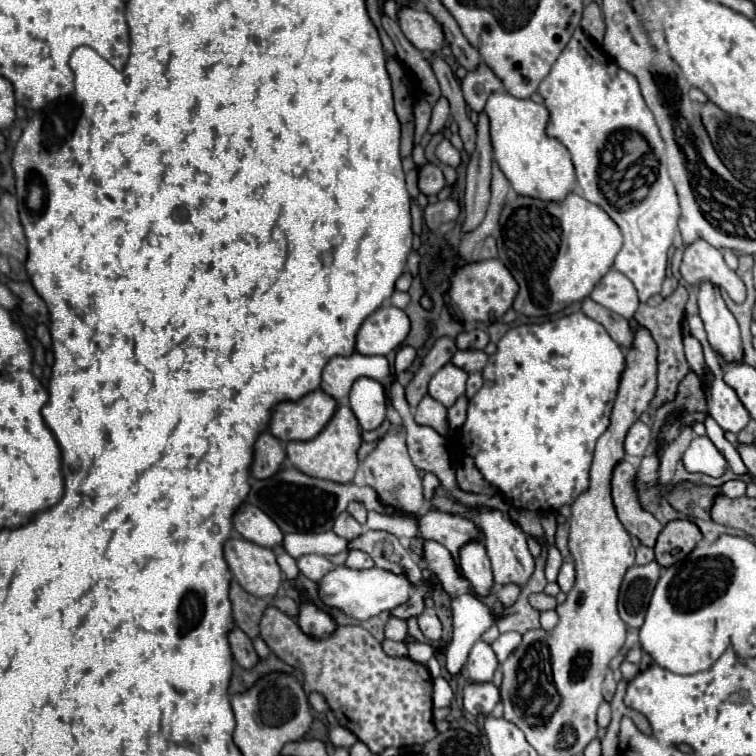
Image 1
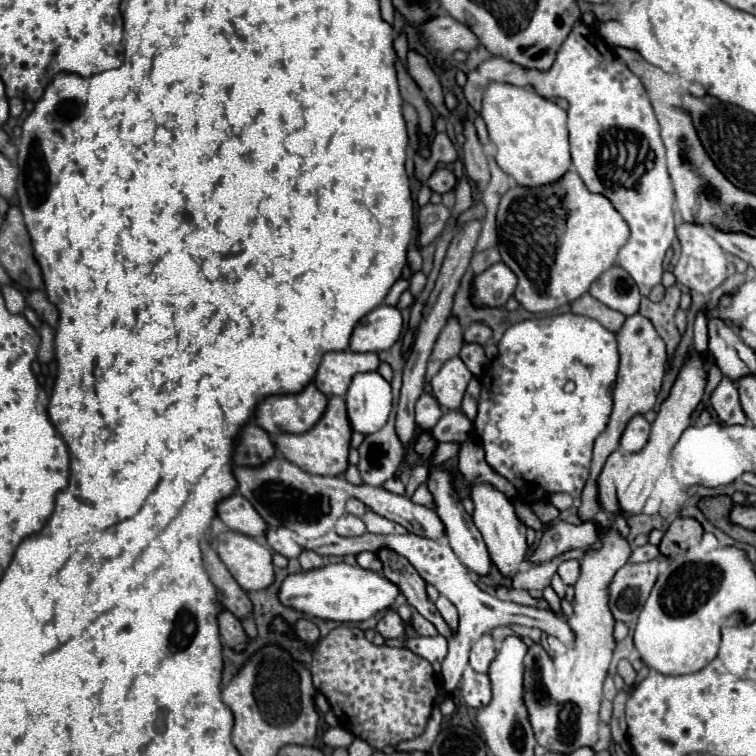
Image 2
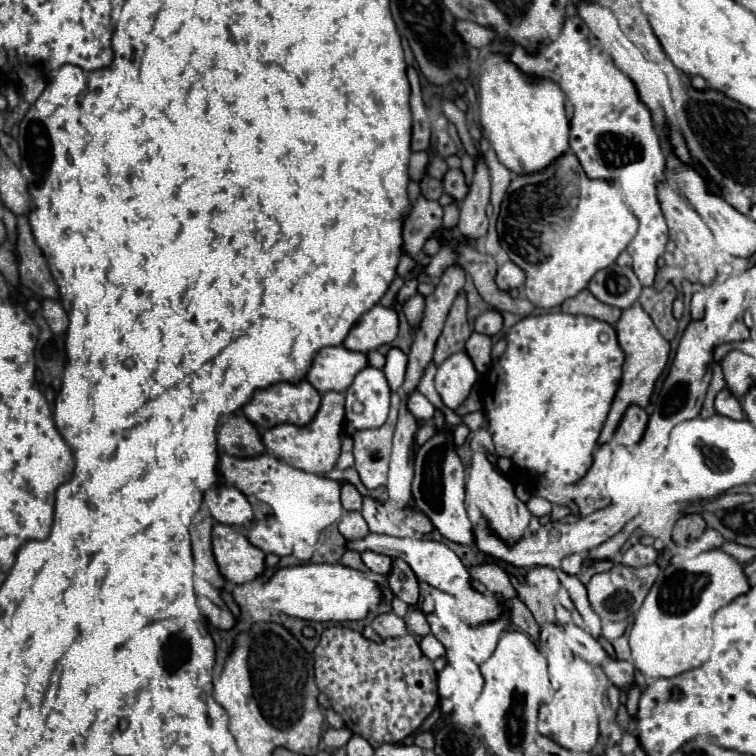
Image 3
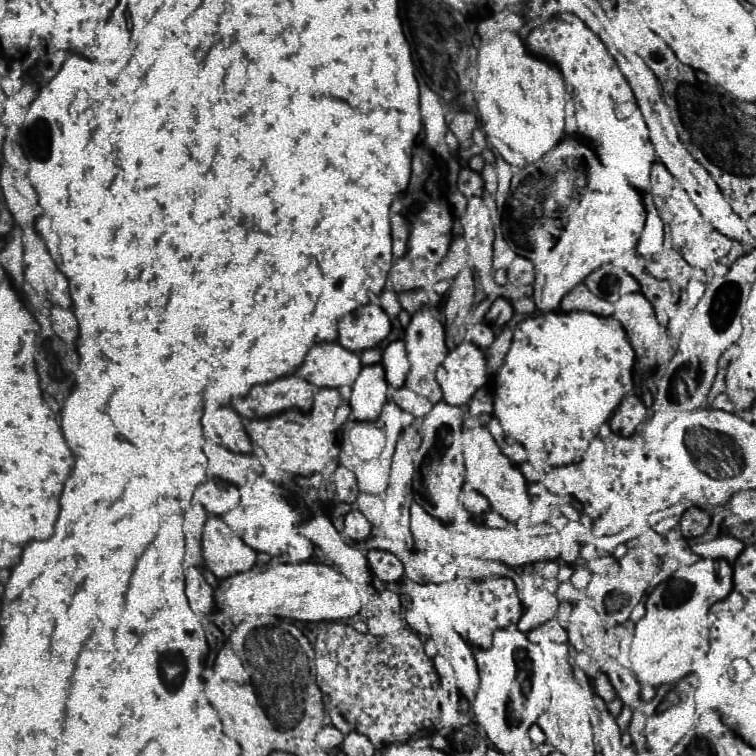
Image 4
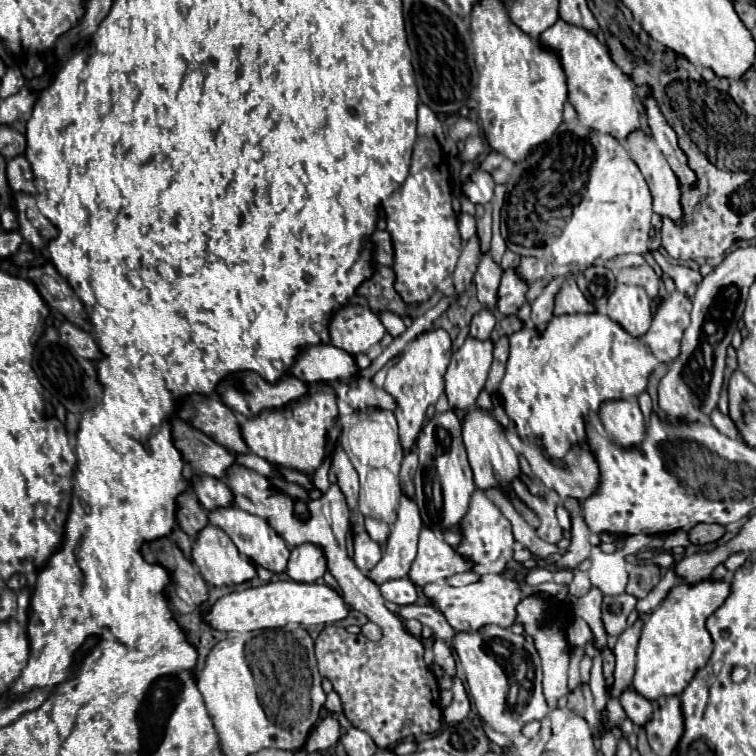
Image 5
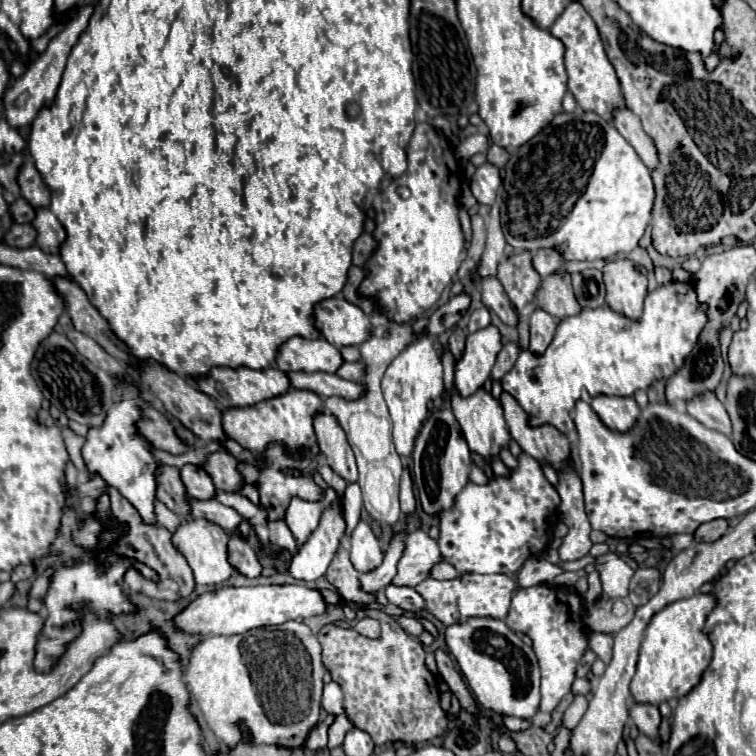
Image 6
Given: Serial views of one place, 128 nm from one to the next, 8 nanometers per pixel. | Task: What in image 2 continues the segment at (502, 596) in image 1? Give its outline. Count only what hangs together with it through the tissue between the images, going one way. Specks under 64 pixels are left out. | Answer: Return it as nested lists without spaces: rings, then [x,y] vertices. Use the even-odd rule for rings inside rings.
[[[558,556],[546,564],[540,566],[532,566],[526,572],[518,572],[512,578],[512,588],[522,588],[522,590],[544,590],[550,586],[552,576],[556,574],[556,568],[562,560],[568,560],[564,556]]]

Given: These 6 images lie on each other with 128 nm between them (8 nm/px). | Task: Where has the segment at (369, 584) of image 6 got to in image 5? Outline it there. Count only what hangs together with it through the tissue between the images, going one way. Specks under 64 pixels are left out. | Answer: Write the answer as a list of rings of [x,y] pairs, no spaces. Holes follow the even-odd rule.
[[[402,496],[400,508],[398,508],[398,520],[392,526],[392,532],[388,536],[384,556],[368,572],[368,578],[372,582],[382,584],[384,580],[406,578],[408,568],[416,556],[420,528],[422,528],[422,520],[418,514],[418,506],[410,498]]]

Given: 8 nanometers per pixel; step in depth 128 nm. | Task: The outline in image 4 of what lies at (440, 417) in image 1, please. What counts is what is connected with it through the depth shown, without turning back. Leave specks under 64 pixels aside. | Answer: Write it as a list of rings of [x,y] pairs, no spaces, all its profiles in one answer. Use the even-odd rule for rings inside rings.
[[[408,386],[390,388],[388,400],[396,402],[404,412],[412,414],[414,418],[424,418],[430,412],[430,408],[432,408],[430,400],[424,400],[422,396],[416,396]]]

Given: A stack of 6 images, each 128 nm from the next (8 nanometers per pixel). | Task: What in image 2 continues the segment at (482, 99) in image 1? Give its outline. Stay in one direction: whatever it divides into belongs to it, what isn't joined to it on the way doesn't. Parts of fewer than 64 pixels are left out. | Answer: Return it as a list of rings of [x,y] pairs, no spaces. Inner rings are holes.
[[[578,20],[560,46],[548,72],[520,68],[520,64],[512,64],[500,56],[486,60],[472,70],[464,86],[464,96],[474,110],[480,110],[482,92],[488,82],[532,86],[536,94],[544,98],[568,100],[572,164],[588,190],[610,198],[614,208],[628,222],[632,234],[618,254],[618,264],[634,278],[640,294],[648,296],[648,292],[662,280],[664,254],[676,236],[678,220],[674,214],[674,188],[668,176],[664,144],[660,138],[660,122],[652,112],[648,92],[640,78],[614,52],[610,54],[606,40],[598,32],[594,32],[588,24],[584,30],[582,20]],[[634,170],[638,170],[638,184],[630,182]]]

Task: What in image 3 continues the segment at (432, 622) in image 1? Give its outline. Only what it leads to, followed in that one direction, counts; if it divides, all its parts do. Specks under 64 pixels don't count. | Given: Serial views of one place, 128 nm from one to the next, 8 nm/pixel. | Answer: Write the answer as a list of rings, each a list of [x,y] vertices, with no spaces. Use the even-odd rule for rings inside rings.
[[[410,608],[404,620],[406,620],[408,630],[414,632],[416,636],[426,636],[426,634],[430,634],[430,626],[428,626],[428,622],[426,622],[426,616],[424,616],[418,608]]]

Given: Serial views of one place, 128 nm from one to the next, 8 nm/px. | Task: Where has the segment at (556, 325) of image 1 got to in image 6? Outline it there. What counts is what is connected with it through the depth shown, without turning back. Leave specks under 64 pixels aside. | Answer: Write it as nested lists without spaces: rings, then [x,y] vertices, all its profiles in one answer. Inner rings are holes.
[[[670,282],[648,292],[640,320],[628,320],[628,316],[620,316],[620,312],[612,312],[612,308],[608,306],[584,308],[580,314],[568,316],[558,324],[556,336],[542,356],[522,350],[514,368],[502,378],[502,386],[530,414],[530,424],[540,426],[548,422],[560,432],[568,434],[574,428],[570,410],[574,408],[576,400],[580,400],[584,388],[590,396],[632,396],[636,390],[646,390],[652,382],[678,372],[680,364],[684,364],[686,356],[696,346],[704,324],[708,322],[706,310],[708,308],[704,308],[704,304],[696,300],[696,290],[692,282]]]

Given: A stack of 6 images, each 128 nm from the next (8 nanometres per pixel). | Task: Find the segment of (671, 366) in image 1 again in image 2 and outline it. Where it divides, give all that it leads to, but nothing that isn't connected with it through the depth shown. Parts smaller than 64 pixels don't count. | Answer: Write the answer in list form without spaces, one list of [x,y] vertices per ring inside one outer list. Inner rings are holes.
[[[670,286],[666,288],[666,296],[660,302],[650,302],[646,296],[642,296],[642,304],[640,304],[640,314],[654,324],[656,332],[666,342],[668,356],[674,354],[680,342],[680,334],[674,324],[674,312],[678,310],[678,302],[680,302],[680,290],[678,286]]]

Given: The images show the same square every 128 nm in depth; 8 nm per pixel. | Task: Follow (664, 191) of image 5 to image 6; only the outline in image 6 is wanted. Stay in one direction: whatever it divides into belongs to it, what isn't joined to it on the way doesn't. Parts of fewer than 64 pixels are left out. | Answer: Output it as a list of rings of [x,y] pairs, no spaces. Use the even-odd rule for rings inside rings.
[[[614,108],[612,110],[612,124],[634,146],[634,150],[638,152],[638,156],[642,158],[642,162],[650,170],[654,170],[656,164],[658,164],[656,148],[654,148],[652,140],[648,138],[648,134],[642,130],[640,118],[632,110],[628,110],[628,108]]]

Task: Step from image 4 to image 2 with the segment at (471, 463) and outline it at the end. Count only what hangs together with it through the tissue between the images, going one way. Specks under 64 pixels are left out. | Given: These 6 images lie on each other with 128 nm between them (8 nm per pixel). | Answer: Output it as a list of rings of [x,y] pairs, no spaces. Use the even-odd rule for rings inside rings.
[[[474,484],[472,486],[472,492],[470,492],[470,498],[472,502],[476,504],[476,516],[472,514],[474,518],[474,524],[476,528],[480,530],[486,546],[488,546],[488,552],[490,552],[490,558],[492,562],[498,566],[498,570],[504,574],[504,576],[514,576],[518,572],[518,566],[520,562],[526,558],[528,554],[528,544],[526,544],[526,526],[524,522],[516,516],[516,510],[514,510],[514,504],[500,492],[496,490],[492,484]]]

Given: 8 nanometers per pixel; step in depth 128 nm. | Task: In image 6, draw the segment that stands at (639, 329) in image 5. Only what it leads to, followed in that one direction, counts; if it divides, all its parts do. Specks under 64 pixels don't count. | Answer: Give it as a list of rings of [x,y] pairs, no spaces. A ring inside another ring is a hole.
[[[620,258],[610,260],[602,268],[604,286],[606,286],[606,304],[630,318],[640,318],[642,304],[646,296],[648,280],[638,270],[636,262]]]

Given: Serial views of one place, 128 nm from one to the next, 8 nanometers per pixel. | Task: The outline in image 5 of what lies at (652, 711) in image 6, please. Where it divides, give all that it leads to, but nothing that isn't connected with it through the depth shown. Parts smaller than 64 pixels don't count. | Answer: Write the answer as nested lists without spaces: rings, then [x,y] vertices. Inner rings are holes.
[[[634,690],[622,692],[620,704],[622,704],[626,716],[628,716],[628,718],[634,722],[634,726],[638,726],[638,728],[642,728],[642,726],[650,720],[652,710],[654,710],[652,702],[646,700],[646,698],[642,698],[642,696],[636,694]]]

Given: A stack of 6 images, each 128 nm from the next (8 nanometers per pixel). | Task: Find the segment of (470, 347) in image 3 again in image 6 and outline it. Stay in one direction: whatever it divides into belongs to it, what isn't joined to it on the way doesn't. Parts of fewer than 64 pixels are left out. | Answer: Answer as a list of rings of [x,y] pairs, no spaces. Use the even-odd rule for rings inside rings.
[[[478,308],[470,314],[470,322],[468,322],[468,332],[476,332],[480,328],[486,328],[490,324],[490,312],[488,308]]]

